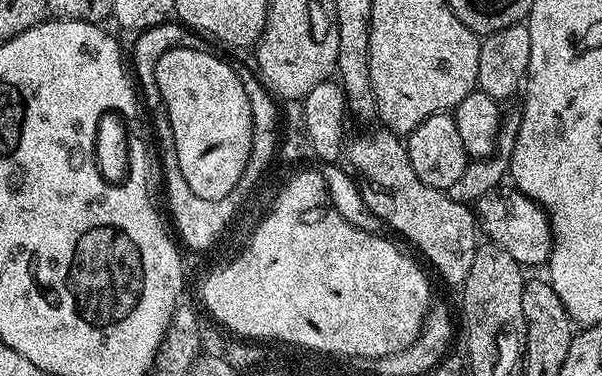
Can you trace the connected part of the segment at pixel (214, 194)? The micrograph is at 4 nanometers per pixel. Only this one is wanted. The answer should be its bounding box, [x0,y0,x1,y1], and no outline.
[156,47,252,201]

